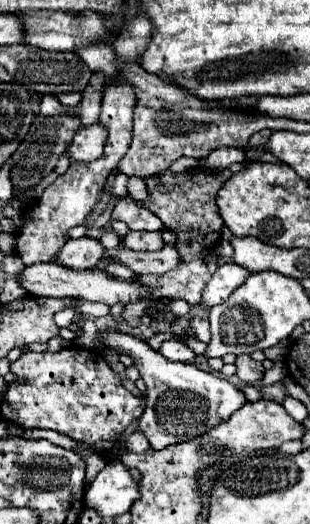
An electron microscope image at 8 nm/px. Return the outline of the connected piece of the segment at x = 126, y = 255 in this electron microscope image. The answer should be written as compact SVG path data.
M164 246L162 250L156 252L134 252L126 248L116 248L116 250L106 250L108 258L116 258L118 262L128 264L134 274L164 274L182 264L180 254L174 246Z

